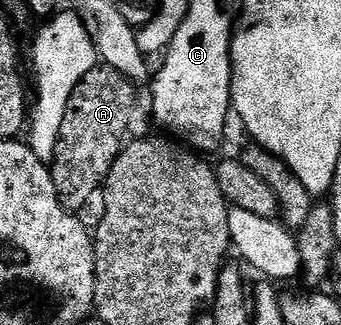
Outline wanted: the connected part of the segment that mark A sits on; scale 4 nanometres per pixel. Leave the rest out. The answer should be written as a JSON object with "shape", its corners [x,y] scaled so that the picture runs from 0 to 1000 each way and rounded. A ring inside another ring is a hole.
{"shape":[[[287,200],[220,268],[196,317],[158,489],[144,505],[176,625],[202,652],[235,652],[305,572],[308,548],[367,449],[367,415],[402,311],[399,280],[390,252],[311,200]]]}

